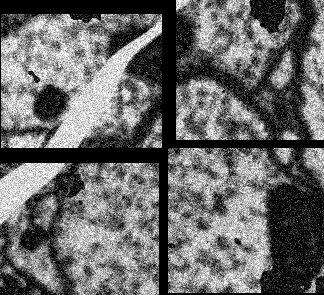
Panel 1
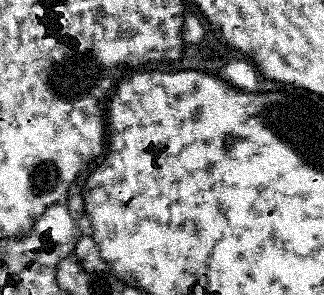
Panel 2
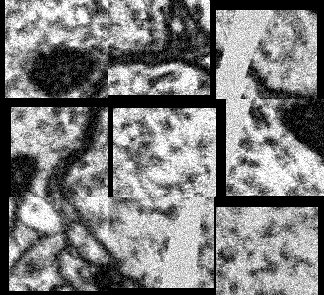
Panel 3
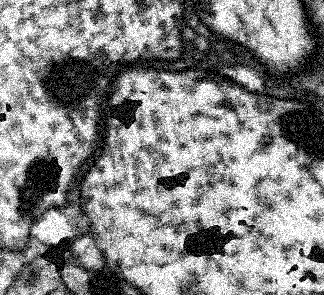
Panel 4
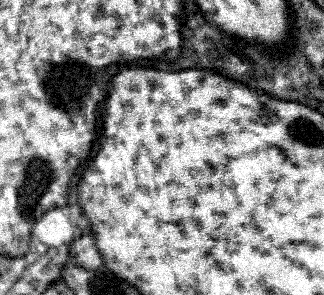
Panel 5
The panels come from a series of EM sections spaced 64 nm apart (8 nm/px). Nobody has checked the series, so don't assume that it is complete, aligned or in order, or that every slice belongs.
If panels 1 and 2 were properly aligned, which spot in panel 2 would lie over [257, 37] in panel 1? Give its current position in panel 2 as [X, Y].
[154, 16]

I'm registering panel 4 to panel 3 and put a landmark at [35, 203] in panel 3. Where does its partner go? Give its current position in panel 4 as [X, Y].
[54, 219]

